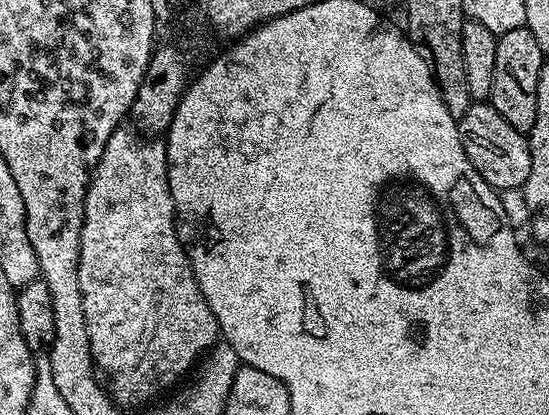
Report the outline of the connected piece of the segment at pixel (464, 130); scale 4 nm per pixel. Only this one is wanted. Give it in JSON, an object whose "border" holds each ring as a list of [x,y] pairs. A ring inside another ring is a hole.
{"border":[[[473,103],[466,115],[458,118],[460,126],[460,142],[466,151],[466,159],[482,175],[482,179],[491,189],[519,190],[526,183],[526,175],[530,175],[530,146],[523,133],[514,131],[498,111],[490,103]]]}

